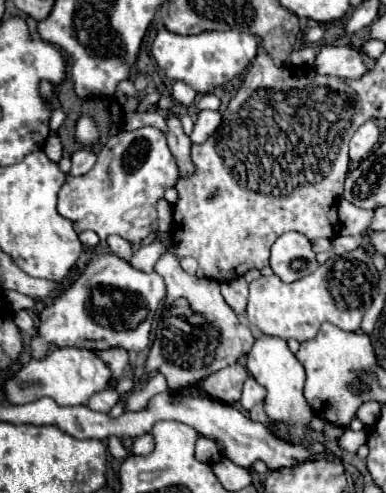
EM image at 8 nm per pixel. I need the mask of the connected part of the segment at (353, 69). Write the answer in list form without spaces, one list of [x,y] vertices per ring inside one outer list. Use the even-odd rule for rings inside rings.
[[[325,45],[315,59],[315,71],[319,75],[337,75],[349,79],[361,79],[369,67],[365,55],[353,45]]]

